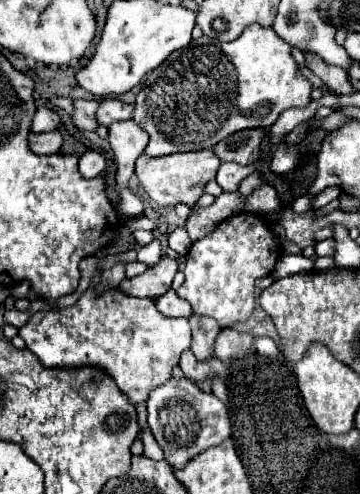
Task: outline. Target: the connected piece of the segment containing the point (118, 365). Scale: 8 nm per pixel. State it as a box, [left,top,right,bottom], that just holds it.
[20,274,190,406]

